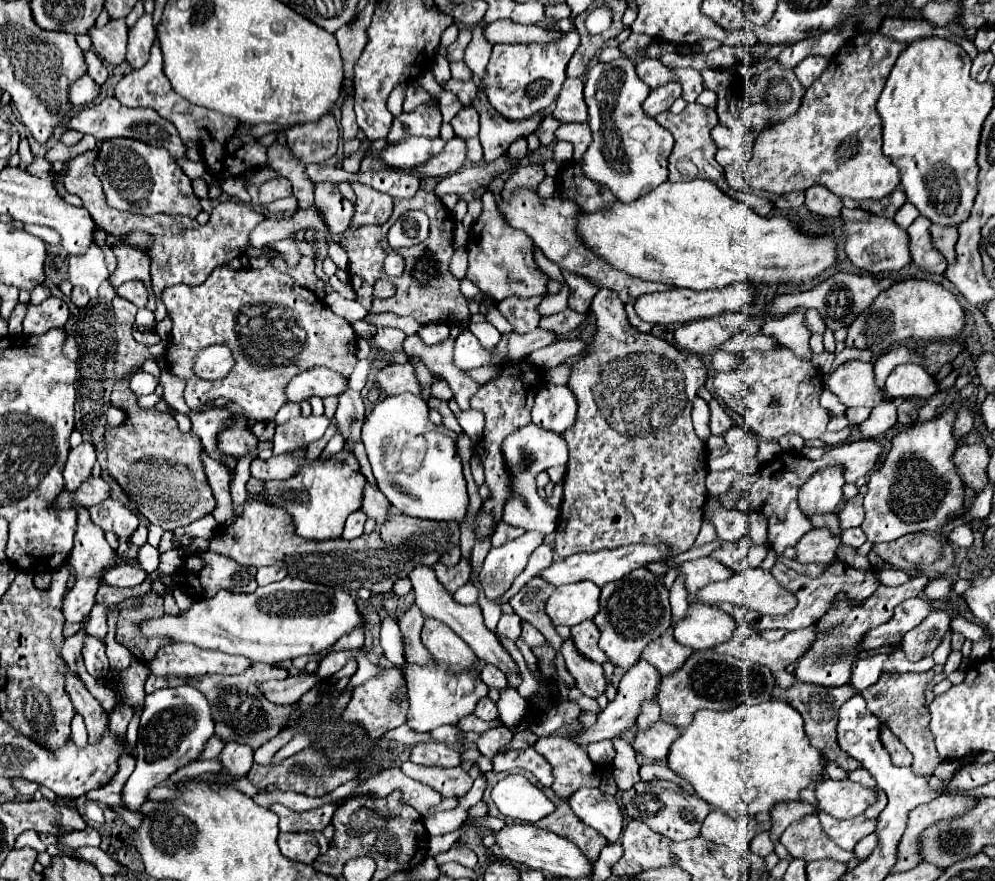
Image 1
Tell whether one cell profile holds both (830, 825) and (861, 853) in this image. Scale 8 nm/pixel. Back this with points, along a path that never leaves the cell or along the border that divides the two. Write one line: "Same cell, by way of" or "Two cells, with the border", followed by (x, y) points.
Two cells, with the border (853, 851), (858, 841), (861, 841), (864, 837), (867, 837), (868, 835), (874, 833)

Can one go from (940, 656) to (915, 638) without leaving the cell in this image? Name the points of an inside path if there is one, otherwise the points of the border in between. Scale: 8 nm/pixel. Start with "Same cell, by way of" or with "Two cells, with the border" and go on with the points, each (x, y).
Two cells, with the border (932, 656), (936, 648), (940, 645), (942, 639), (944, 639), (944, 635), (946, 635), (946, 633), (948, 633), (948, 630), (951, 628)

